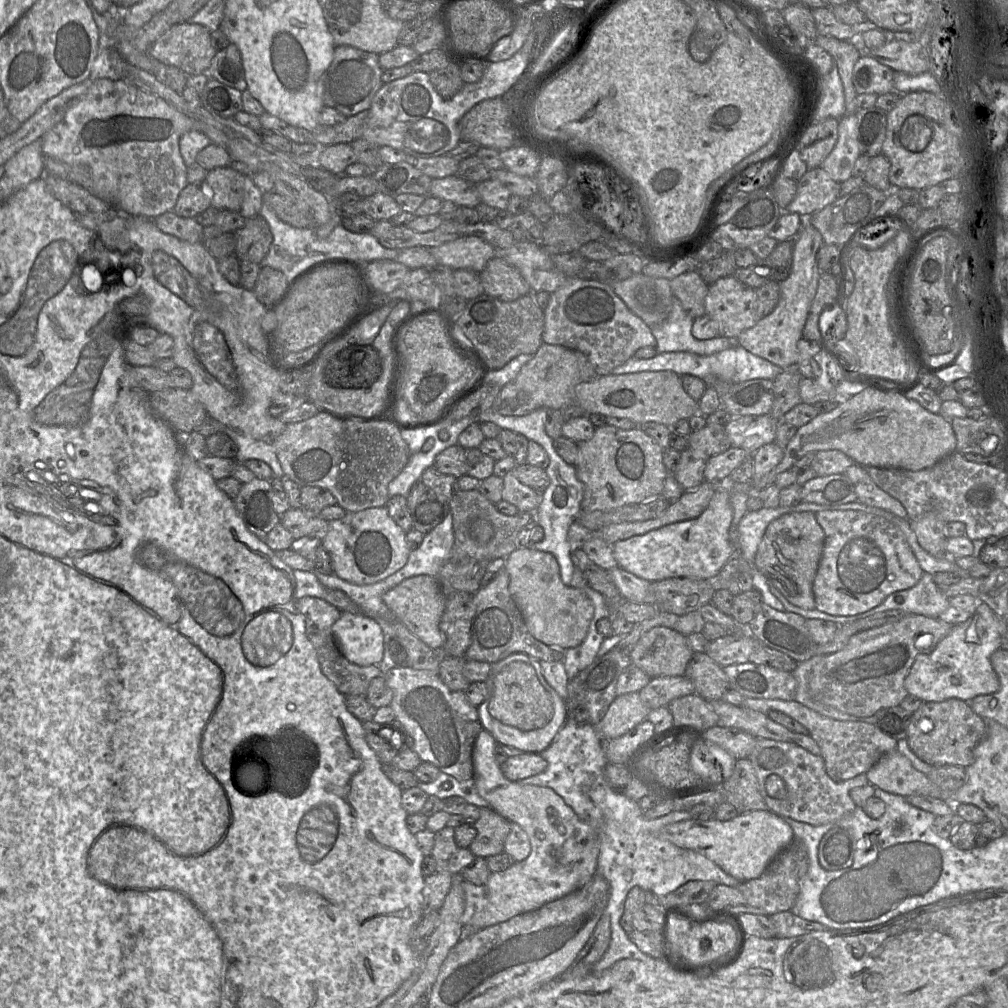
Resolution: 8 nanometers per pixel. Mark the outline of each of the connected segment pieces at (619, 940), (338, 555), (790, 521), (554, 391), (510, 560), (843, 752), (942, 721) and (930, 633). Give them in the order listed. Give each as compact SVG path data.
M573 719L566 720L565 724L556 734L550 746L540 755L548 762L545 771L517 781L520 784L533 784L542 787L549 787L560 795L565 803L569 805L578 817L595 828L599 835L599 855L597 862L597 873L604 877L610 885L610 897L603 914L610 917L611 940L607 951L602 958L593 966L593 971L601 973L610 968L621 959L636 959L645 961L649 956L643 953L629 939L627 933L620 925L620 919L624 913L624 903L628 892L635 886L644 891L652 891L658 898L662 898L676 890L683 884L692 880L713 881L716 884L737 886L741 881L723 871L717 864L705 856L693 850L684 849L675 844L660 839L658 832L666 825L675 822L693 819L689 811L671 811L668 814L649 820L644 817L644 811L638 802L628 798L623 792L614 791L607 783L604 776L604 769L608 761L603 750L603 739L597 728L592 724L578 724Z
M385 506L346 512L342 518L330 521L322 547L331 557L333 573L357 585L373 584L394 574L406 565L411 552L406 532L390 517Z
M786 513L767 526L753 563L791 604L812 610L815 609L813 582L822 557L824 541L825 533L817 522L815 513Z
M542 343L515 379L501 388L491 409L504 416L523 416L540 408L562 410L573 403L575 387L596 376L593 366L583 353L560 345Z
M519 546L506 558L505 569L509 575L510 594L533 637L561 650L577 647L583 642L594 615L594 605L584 590L562 582L554 555Z
M746 698L741 706L766 715L772 710L779 711L802 724L808 730L808 735L820 747L826 772L836 782L866 773L881 756L897 748L897 740L884 734L874 724L862 721L835 720L823 716L795 700Z
M949 698L940 702L923 702L912 714L906 739L915 755L931 766L967 767L973 761L974 748L986 734L986 720L976 714L968 702Z
M909 614L897 621L859 631L850 637L843 649L824 655L813 667L810 697L857 717L873 716L882 708L898 706L908 695L904 680L916 656L930 653L952 627L940 618Z

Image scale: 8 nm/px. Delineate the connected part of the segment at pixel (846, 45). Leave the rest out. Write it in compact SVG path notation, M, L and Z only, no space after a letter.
M821 34L817 35L816 44L827 51L837 64L838 73L844 88L845 115L854 114L858 110L856 108L856 97L858 94L852 83L852 72L855 63L864 52L863 48L859 43L839 40Z

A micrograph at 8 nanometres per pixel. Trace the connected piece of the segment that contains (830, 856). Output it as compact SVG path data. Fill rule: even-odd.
M840 827L829 830L818 847L820 865L828 871L848 868L852 865L855 843L851 834Z

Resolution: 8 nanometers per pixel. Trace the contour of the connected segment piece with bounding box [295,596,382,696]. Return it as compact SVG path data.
M306 596L296 600L297 610L305 617L306 635L312 643L322 673L344 696L366 696L372 679L382 675L378 665L358 666L349 662L340 652L332 634L333 624L340 618L341 611L321 598Z

